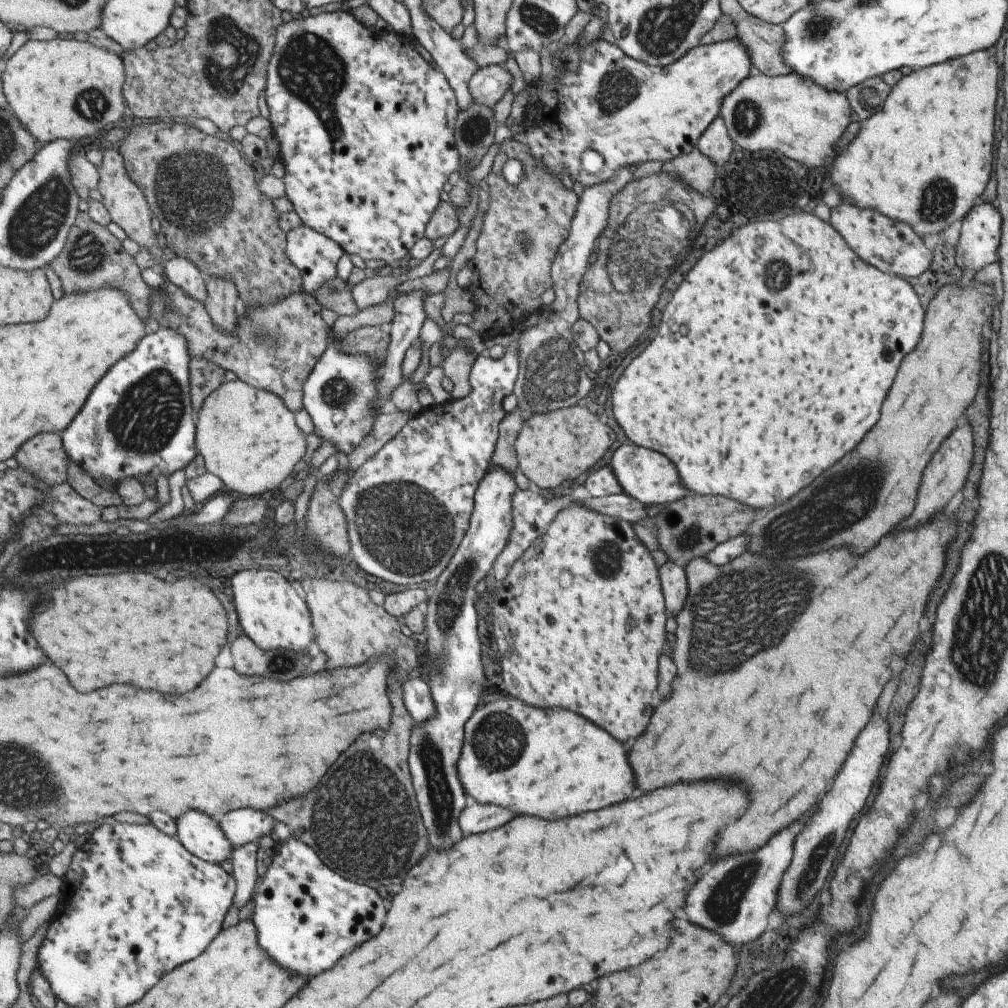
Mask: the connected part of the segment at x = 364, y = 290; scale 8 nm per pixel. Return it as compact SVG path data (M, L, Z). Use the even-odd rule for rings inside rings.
M388 271L378 275L369 275L364 281L353 286L352 295L360 310L367 306L377 306L385 302L391 290L397 288L398 278Z

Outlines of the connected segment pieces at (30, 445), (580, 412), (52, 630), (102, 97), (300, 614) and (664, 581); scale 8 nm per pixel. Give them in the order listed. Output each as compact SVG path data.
M48 432L30 438L15 458L19 467L33 471L49 486L63 484L67 480L70 456L60 433Z
M573 405L564 409L555 409L546 413L533 413L529 418L525 418L519 429L514 442L516 452L517 467L528 478L534 489L541 490L555 488L555 486L564 485L567 482L583 474L585 470L597 462L605 450L609 448L616 439L613 429L597 420L595 414L591 414L586 407Z
M147 572L83 576L57 590L49 590L43 598L45 602L41 602L41 614L37 614L33 632L41 646L49 650L49 660L61 666L81 692L93 692L115 682L161 690L163 694L193 692L215 670L215 660L229 642L227 610L215 592L197 578L167 582Z
M58 38L50 41L27 41L3 65L3 91L13 112L20 118L25 128L33 134L40 145L59 139L89 138L102 133L103 128L111 126L124 118L127 102L124 95L126 66L122 56L89 42Z
M250 569L238 572L231 582L233 600L239 624L262 649L309 651L316 640L316 626L305 597L292 585L289 576L275 569Z
M665 561L658 568L658 577L667 613L675 616L687 594L684 570L674 562Z

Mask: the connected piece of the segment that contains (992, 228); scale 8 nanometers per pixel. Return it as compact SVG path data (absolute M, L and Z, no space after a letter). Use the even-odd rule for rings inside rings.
M975 203L967 212L966 215L962 218L962 225L960 229L960 235L955 244L955 263L956 266L961 270L964 268L969 268L979 272L978 275L981 276L981 270L985 264L991 264L995 262L997 258L995 257L995 251L998 249L998 244L1000 241L1000 228L1001 228L1001 215L997 208L993 207L991 203Z

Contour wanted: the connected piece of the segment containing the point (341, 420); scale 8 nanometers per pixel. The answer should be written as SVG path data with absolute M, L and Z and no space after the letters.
M331 343L330 347L324 352L324 356L321 357L320 361L316 364L316 368L313 369L311 376L309 376L308 380L305 381L304 408L307 409L307 412L309 412L309 414L312 416L314 425L316 426L316 435L318 435L323 441L332 442L339 451L347 453L348 456L364 442L364 439L367 439L374 432L376 422L381 416L380 410L376 407L375 403L377 403L378 399L380 398L378 384L382 376L382 370L385 363L386 360L383 362L383 364L381 364L377 357L367 353L344 353L339 347L336 347L335 344Z

